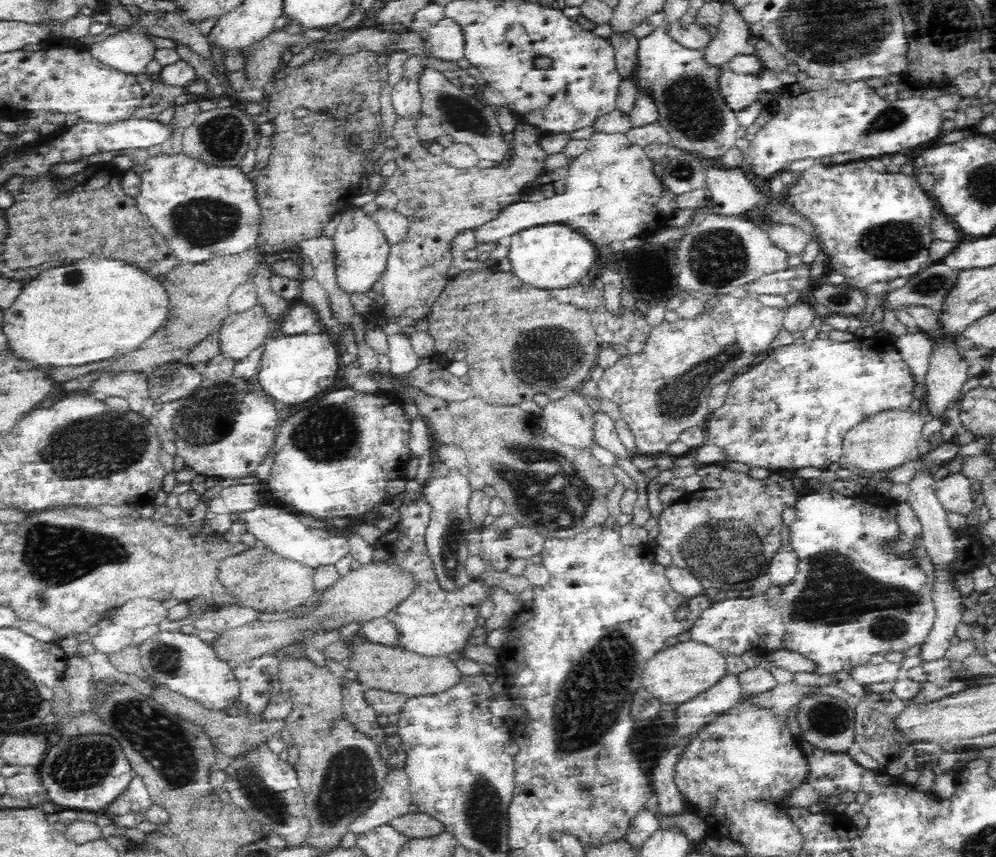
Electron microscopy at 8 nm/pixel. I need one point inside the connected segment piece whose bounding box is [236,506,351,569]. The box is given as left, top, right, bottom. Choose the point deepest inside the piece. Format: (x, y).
(282, 532)

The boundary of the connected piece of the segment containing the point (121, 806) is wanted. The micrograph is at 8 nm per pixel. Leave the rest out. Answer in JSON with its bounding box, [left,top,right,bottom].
[103,774,152,817]

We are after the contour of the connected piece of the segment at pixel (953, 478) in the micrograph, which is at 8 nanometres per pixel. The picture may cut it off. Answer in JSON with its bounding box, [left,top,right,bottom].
[933,473,980,516]

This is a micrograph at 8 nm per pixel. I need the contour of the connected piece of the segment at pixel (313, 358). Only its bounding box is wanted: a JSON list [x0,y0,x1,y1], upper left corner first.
[258,329,340,406]

